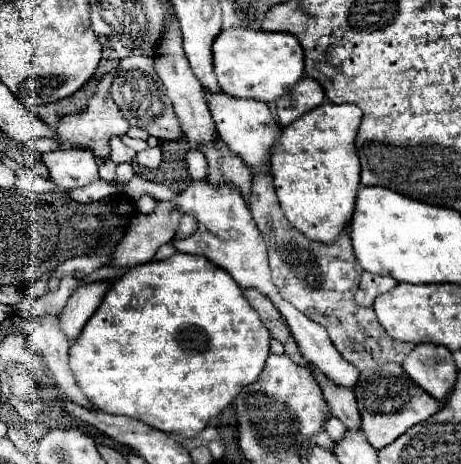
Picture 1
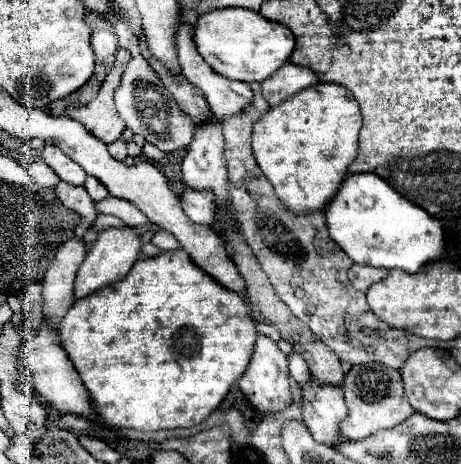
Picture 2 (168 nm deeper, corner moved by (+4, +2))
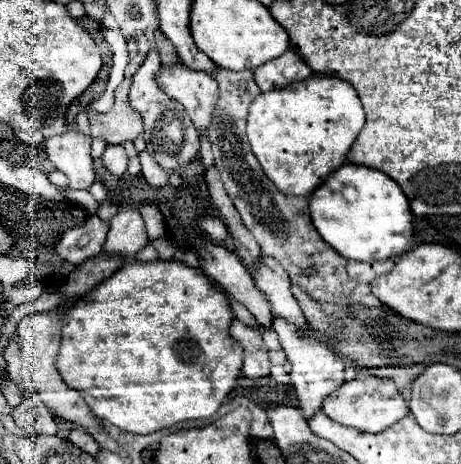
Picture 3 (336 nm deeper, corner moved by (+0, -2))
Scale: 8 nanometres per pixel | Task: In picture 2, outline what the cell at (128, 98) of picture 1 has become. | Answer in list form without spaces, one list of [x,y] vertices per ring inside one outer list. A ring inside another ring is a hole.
[[[138,53],[132,57],[132,61],[128,63],[124,77],[122,77],[122,85],[118,87],[116,95],[116,109],[122,115],[122,119],[126,121],[126,125],[142,135],[148,143],[162,147],[162,151],[176,151],[182,147],[188,147],[192,137],[194,137],[194,121],[190,119],[190,115],[186,115],[176,99],[172,97],[172,93],[162,85],[162,81],[158,79],[158,75],[154,73],[154,69],[150,67],[150,63]]]

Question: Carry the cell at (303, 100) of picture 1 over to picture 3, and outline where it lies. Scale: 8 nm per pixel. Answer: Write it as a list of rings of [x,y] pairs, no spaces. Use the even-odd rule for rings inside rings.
[[[286,51],[282,57],[272,59],[272,63],[264,63],[260,71],[254,71],[254,79],[264,93],[304,81],[312,75],[314,71],[308,65],[304,65],[304,61],[292,51]]]

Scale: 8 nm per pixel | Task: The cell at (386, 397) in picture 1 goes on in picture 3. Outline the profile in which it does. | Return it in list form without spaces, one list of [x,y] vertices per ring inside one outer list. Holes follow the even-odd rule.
[[[356,375],[356,379],[348,381],[332,399],[324,401],[322,411],[336,423],[346,427],[354,427],[366,433],[380,433],[390,425],[398,423],[404,415],[410,413],[400,389],[388,377],[376,375]]]

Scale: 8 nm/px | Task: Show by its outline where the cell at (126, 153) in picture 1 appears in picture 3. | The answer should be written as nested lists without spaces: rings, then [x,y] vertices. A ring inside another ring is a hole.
[[[108,145],[102,159],[104,159],[104,167],[108,171],[112,171],[114,175],[124,175],[126,165],[128,165],[128,155],[122,145]]]

